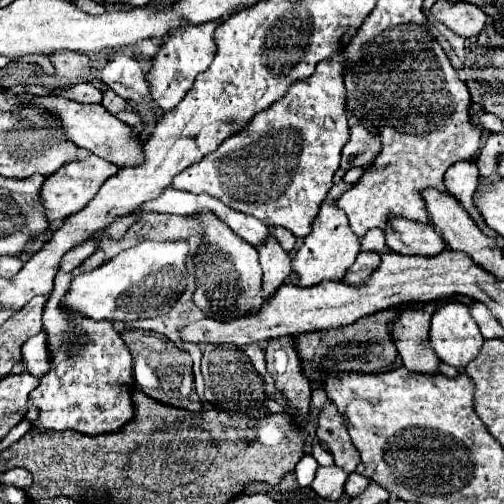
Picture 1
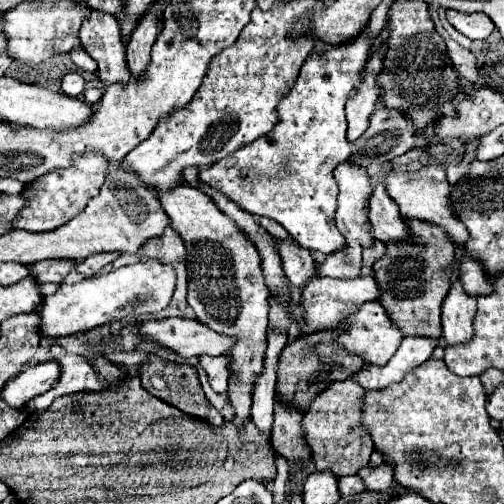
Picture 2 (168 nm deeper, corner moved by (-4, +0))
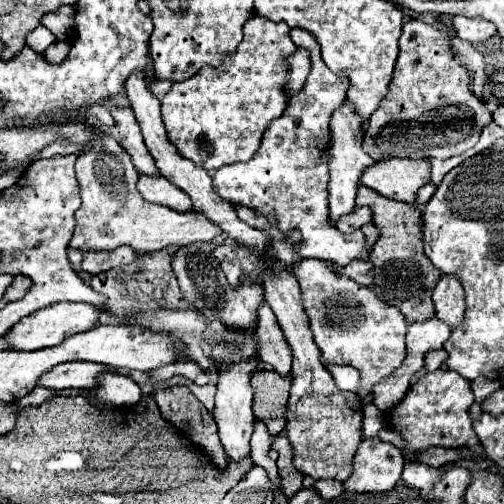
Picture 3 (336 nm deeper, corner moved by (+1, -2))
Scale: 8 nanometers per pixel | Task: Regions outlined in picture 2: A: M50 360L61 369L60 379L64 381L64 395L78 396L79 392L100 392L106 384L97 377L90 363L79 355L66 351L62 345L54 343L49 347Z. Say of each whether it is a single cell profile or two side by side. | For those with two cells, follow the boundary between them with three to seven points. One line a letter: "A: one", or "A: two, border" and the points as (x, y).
A: one

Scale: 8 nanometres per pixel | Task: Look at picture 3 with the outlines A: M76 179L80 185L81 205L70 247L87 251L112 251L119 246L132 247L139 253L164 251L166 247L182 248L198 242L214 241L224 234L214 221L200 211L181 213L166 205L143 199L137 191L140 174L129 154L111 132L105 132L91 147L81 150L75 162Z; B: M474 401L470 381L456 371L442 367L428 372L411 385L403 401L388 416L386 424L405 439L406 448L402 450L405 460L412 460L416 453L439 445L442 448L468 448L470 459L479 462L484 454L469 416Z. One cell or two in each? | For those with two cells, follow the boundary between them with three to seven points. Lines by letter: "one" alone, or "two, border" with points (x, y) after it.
A: one
B: one

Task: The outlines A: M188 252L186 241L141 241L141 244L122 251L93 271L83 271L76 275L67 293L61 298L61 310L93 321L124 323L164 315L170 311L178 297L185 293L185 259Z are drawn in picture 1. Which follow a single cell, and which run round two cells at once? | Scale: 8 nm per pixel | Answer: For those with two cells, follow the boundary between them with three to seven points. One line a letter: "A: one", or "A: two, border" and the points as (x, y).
A: one

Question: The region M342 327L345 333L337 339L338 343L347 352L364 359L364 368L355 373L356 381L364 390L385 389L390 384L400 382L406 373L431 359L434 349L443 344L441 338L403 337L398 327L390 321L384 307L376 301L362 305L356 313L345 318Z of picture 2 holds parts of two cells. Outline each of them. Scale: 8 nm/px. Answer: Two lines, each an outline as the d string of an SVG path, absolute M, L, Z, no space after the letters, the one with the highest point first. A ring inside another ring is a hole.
M376 301L362 305L360 309L356 310L356 313L345 318L342 327L345 328L345 333L342 333L342 336L337 339L338 343L347 352L360 355L365 364L387 365L389 359L397 353L403 339L403 335L401 335L398 327L392 324L384 307L381 307L379 302Z
M403 337L397 353L389 359L387 365L364 364L364 368L355 373L355 378L364 390L376 390L388 388L388 385L395 384L403 380L404 375L415 369L417 365L423 365L426 360L431 359L436 347L442 345L441 338L429 337Z

